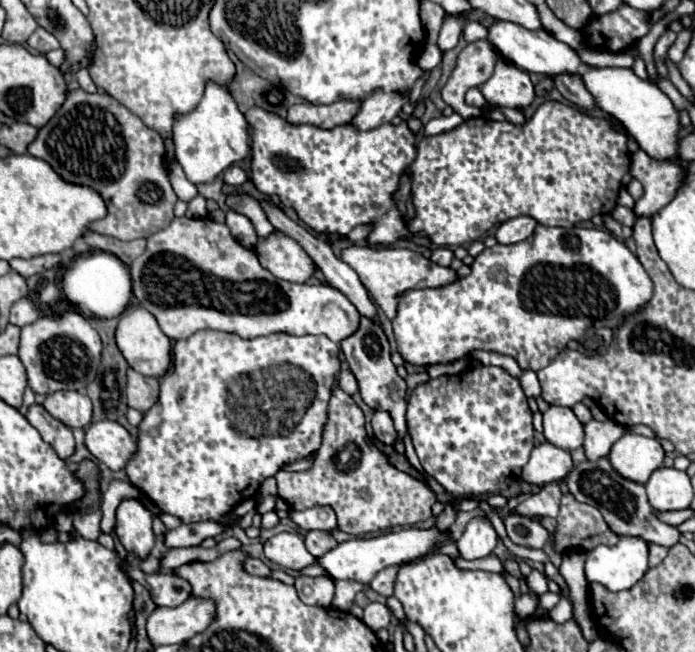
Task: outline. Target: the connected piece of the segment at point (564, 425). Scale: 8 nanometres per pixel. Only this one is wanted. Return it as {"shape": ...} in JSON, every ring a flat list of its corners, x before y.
{"shape":[[550,406,544,412,544,436,550,444,570,452,582,446,584,430,570,408]]}

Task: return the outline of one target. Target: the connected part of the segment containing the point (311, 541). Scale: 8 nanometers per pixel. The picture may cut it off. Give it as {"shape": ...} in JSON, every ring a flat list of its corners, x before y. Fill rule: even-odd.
{"shape":[[310,530,304,534,304,544,308,548,310,554,314,554,316,558,324,556,328,550,332,550,338,542,330,536,330,532,320,532,320,530]]}

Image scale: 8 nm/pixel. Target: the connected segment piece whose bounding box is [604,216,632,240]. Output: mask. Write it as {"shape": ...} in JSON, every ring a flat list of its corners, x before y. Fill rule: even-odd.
{"shape":[[604,216,604,222,606,222,606,228,608,228,614,236,618,236,618,238,622,238,622,240,626,240,626,238,632,234,632,230,630,230,628,226,616,222,612,216]]}

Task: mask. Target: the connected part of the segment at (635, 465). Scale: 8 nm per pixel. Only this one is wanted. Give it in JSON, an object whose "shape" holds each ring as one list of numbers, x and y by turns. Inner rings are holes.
{"shape":[[624,434,610,450,608,462,626,480,646,484,652,470,664,462,664,448,656,438]]}

